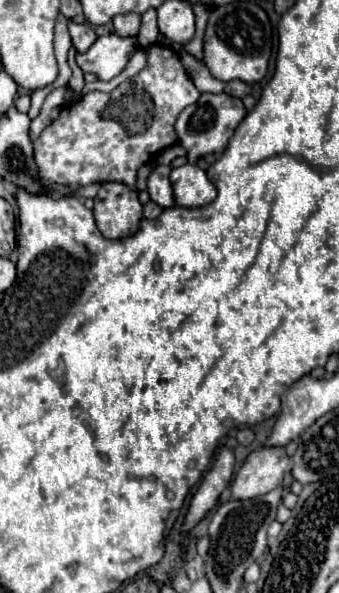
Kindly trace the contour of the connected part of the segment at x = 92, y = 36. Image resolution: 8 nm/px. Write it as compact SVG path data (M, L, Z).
M69 20L69 34L77 52L85 52L97 40L97 34L89 22Z

